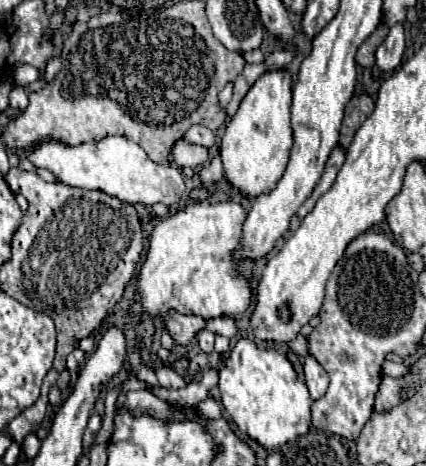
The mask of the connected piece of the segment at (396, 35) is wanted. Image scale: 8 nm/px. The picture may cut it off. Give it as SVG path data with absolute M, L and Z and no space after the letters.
M396 23L390 29L386 41L376 51L376 65L382 71L394 71L400 67L402 55L404 55L404 25Z

